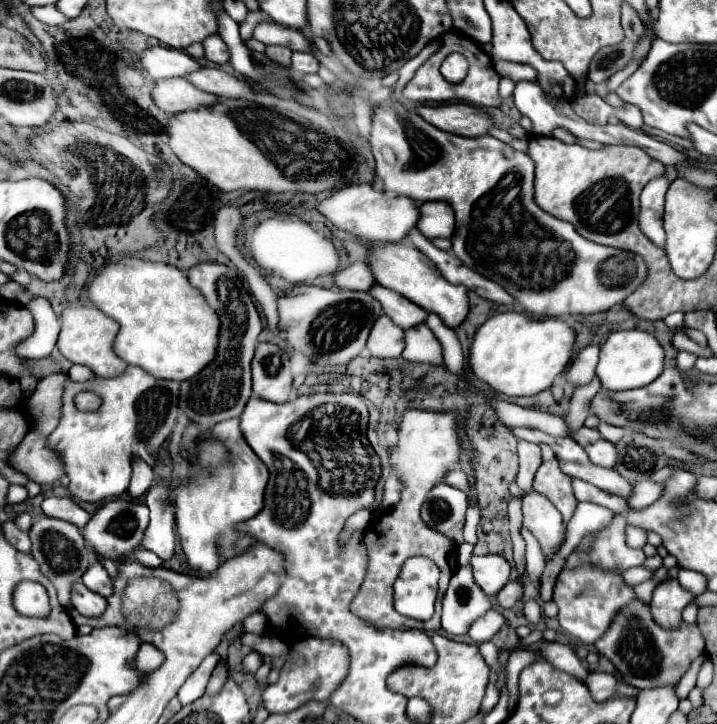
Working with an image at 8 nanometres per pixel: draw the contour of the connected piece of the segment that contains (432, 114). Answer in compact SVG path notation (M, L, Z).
M446 103L446 105L418 105L416 113L426 119L430 125L440 131L462 135L462 137L480 137L486 135L492 121L490 117L472 105L466 103Z

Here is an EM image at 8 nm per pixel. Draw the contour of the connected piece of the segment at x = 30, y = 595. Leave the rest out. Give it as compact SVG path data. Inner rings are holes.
M20 581L12 595L14 609L24 617L48 617L50 615L50 603L48 593L40 583L34 581Z

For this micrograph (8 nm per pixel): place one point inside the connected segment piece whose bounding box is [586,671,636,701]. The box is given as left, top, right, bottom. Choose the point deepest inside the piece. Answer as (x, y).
(601, 685)

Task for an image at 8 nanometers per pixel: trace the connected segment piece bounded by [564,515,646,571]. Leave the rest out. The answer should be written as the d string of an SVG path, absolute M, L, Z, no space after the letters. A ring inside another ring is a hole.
M616 515L606 529L596 533L590 553L570 553L564 567L576 567L580 563L596 563L602 569L624 571L628 567L642 565L646 555L642 553L642 549L626 547L624 531L626 531L626 521L620 515Z

